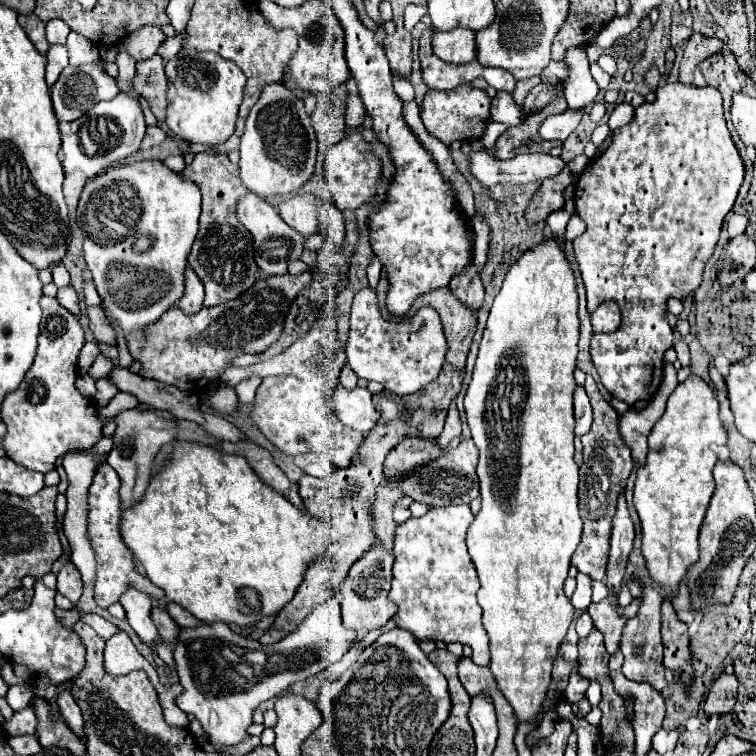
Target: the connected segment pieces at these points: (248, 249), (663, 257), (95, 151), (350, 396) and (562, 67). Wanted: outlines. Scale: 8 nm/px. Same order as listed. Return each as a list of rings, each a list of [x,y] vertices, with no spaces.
[[[196,154],[182,176],[192,180],[202,192],[200,232],[192,246],[188,262],[204,284],[204,306],[234,300],[254,284],[258,274],[258,264],[254,262],[252,250],[252,236],[236,218],[236,202],[242,194],[248,192],[248,188],[242,184],[242,180],[238,180],[238,166],[234,166],[226,154]]]
[[[668,82],[666,86],[656,90],[656,100],[654,102],[646,102],[646,104],[638,106],[636,114],[634,114],[634,120],[628,126],[622,126],[622,128],[614,130],[612,132],[612,144],[608,146],[608,150],[604,150],[596,158],[592,158],[588,162],[588,166],[584,168],[584,172],[578,176],[578,182],[576,182],[576,188],[574,188],[576,214],[586,222],[588,230],[574,240],[574,254],[576,254],[576,262],[580,266],[580,272],[582,272],[582,280],[586,284],[588,312],[594,312],[604,302],[616,302],[620,306],[620,312],[622,312],[622,324],[616,332],[612,332],[612,334],[594,334],[590,354],[592,354],[592,362],[598,370],[602,386],[612,396],[626,402],[628,406],[634,406],[638,400],[652,400],[654,394],[658,392],[658,388],[662,384],[664,352],[668,348],[672,348],[672,344],[674,344],[674,332],[672,332],[672,328],[666,320],[666,314],[668,314],[668,304],[666,302],[670,298],[686,300],[700,286],[704,266],[706,266],[708,258],[712,256],[712,252],[718,244],[724,216],[732,210],[734,200],[738,196],[738,190],[742,186],[742,180],[744,180],[744,162],[742,162],[742,158],[738,154],[738,148],[734,146],[732,136],[726,128],[720,92],[716,88],[710,88],[710,86],[696,88],[696,86],[688,86],[688,84],[680,84],[680,82]]]
[[[118,92],[118,96],[114,96],[112,100],[98,102],[90,112],[86,112],[86,116],[80,116],[70,124],[70,134],[62,136],[62,148],[60,148],[64,172],[68,174],[74,170],[82,170],[88,178],[94,178],[102,172],[106,164],[136,152],[142,144],[144,134],[146,134],[146,122],[140,102],[128,96],[126,92]]]
[[[338,386],[330,398],[332,406],[336,408],[338,418],[360,432],[370,432],[370,428],[374,428],[374,424],[378,422],[380,414],[376,412],[374,404],[372,404],[372,394],[368,392],[368,388],[354,388],[354,390],[344,390],[342,386]]]
[[[550,62],[550,66],[546,68],[546,72],[540,76],[546,84],[556,84],[556,80],[562,80],[562,76],[566,76],[566,64],[564,62]]]

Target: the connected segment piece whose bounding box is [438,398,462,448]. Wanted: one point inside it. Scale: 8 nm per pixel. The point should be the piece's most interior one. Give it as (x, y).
(453, 427)

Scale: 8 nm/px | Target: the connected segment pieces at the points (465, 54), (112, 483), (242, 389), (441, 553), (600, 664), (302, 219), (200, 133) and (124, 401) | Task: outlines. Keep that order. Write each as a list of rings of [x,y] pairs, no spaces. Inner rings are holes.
[[[454,28],[450,32],[434,32],[432,48],[434,54],[452,64],[466,64],[476,58],[476,42],[474,32],[466,28]]]
[[[102,464],[94,476],[94,482],[90,486],[90,494],[88,494],[88,536],[90,536],[90,544],[96,552],[96,560],[98,560],[98,580],[94,584],[94,600],[100,608],[108,608],[110,604],[118,602],[118,598],[124,594],[124,590],[128,586],[138,588],[140,592],[148,594],[150,598],[164,598],[164,592],[154,586],[150,580],[142,578],[140,574],[134,572],[134,562],[132,556],[128,552],[126,546],[122,546],[122,540],[118,536],[118,516],[120,516],[120,498],[118,498],[118,488],[120,488],[120,478],[116,474],[116,470],[110,464]]]
[[[250,376],[250,378],[242,380],[240,384],[236,384],[234,390],[236,390],[236,394],[238,394],[238,400],[240,400],[242,404],[252,404],[254,394],[256,394],[260,382],[262,382],[260,376]]]
[[[444,506],[444,508],[432,508],[420,518],[408,518],[406,522],[398,524],[398,532],[394,536],[394,568],[392,568],[392,588],[390,588],[390,600],[398,606],[398,612],[394,614],[394,622],[412,632],[418,640],[430,638],[430,640],[442,640],[442,642],[460,642],[464,646],[472,648],[472,662],[478,666],[490,664],[490,652],[488,652],[488,634],[482,626],[482,608],[476,602],[476,592],[480,588],[476,568],[468,556],[466,550],[466,530],[472,524],[474,514],[470,512],[470,506]]]
[[[596,628],[586,638],[580,638],[578,642],[578,662],[580,662],[580,674],[594,680],[610,680],[608,676],[608,652],[604,648],[604,636]]]
[[[298,194],[284,200],[278,208],[282,220],[302,236],[318,232],[318,200],[312,194]]]
[[[182,48],[174,58],[170,58],[164,64],[166,70],[166,78],[168,78],[168,86],[166,86],[166,126],[170,128],[170,132],[174,132],[176,136],[180,136],[182,140],[188,140],[192,144],[208,144],[208,146],[216,146],[226,142],[236,128],[236,120],[238,120],[238,108],[242,104],[242,96],[244,96],[244,86],[246,86],[246,76],[244,72],[230,60],[214,54],[214,52],[198,52],[192,48]]]
[[[118,392],[118,394],[112,398],[112,402],[110,402],[108,406],[100,408],[100,420],[106,422],[106,420],[118,416],[118,412],[122,412],[122,410],[126,410],[126,408],[134,408],[136,404],[138,404],[138,400],[136,400],[132,394]]]

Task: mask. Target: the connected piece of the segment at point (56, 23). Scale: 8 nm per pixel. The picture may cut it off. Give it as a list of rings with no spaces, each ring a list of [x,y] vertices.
[[[50,20],[50,22],[46,24],[48,44],[66,44],[68,32],[70,32],[70,28],[68,28],[62,20]]]

